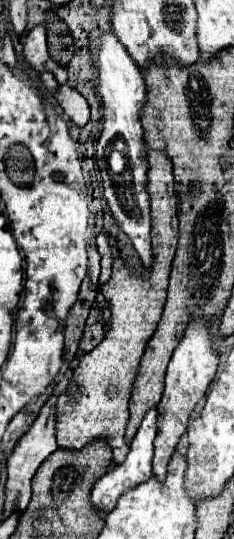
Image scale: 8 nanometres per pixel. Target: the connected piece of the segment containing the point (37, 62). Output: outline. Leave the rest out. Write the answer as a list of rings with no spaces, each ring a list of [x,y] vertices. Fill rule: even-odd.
[[[40,24],[36,28],[30,30],[30,34],[26,36],[24,42],[24,58],[26,62],[36,70],[36,72],[54,72],[56,80],[60,84],[64,84],[68,80],[68,72],[64,66],[60,66],[58,62],[54,62],[48,56],[48,48],[46,48],[46,28]]]

